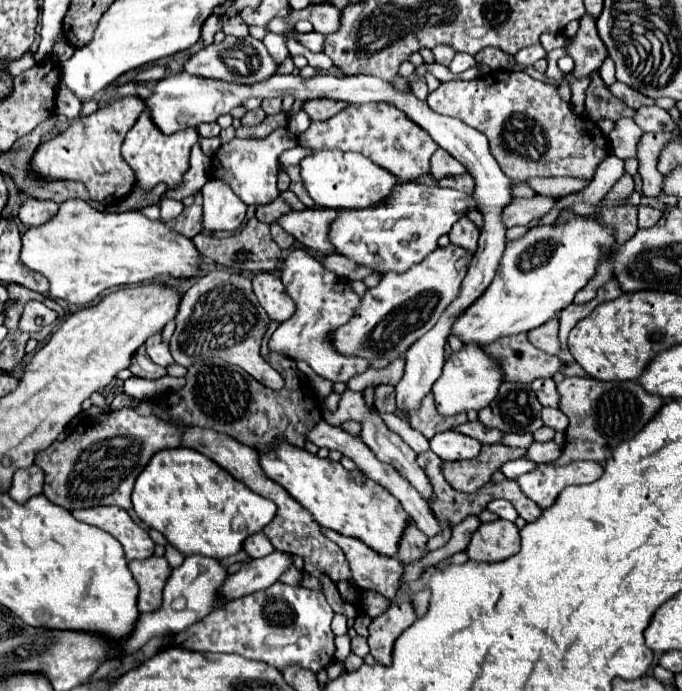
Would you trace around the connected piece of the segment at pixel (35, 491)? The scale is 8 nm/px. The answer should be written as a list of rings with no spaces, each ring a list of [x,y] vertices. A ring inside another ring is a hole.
[[[30,465],[26,469],[18,469],[12,477],[12,485],[8,489],[10,497],[18,503],[28,501],[34,495],[40,495],[44,487],[44,471],[36,465]]]

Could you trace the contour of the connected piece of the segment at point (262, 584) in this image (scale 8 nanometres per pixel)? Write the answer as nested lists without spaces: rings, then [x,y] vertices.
[[[274,551],[262,559],[252,559],[226,581],[222,593],[226,599],[238,599],[260,589],[266,589],[278,581],[294,563],[294,555],[286,551]]]

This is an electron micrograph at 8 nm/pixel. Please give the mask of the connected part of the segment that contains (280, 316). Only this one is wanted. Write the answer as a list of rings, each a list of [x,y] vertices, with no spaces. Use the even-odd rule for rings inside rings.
[[[256,273],[252,277],[252,287],[258,297],[258,303],[266,309],[272,321],[286,321],[294,311],[294,301],[286,295],[282,281],[274,273]]]

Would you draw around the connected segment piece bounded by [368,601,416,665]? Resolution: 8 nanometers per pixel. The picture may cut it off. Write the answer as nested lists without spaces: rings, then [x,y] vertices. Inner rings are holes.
[[[410,601],[392,603],[382,615],[372,619],[372,623],[368,627],[368,631],[370,631],[370,635],[368,635],[370,655],[382,665],[390,665],[394,641],[414,621],[416,621],[416,611],[414,611]]]

